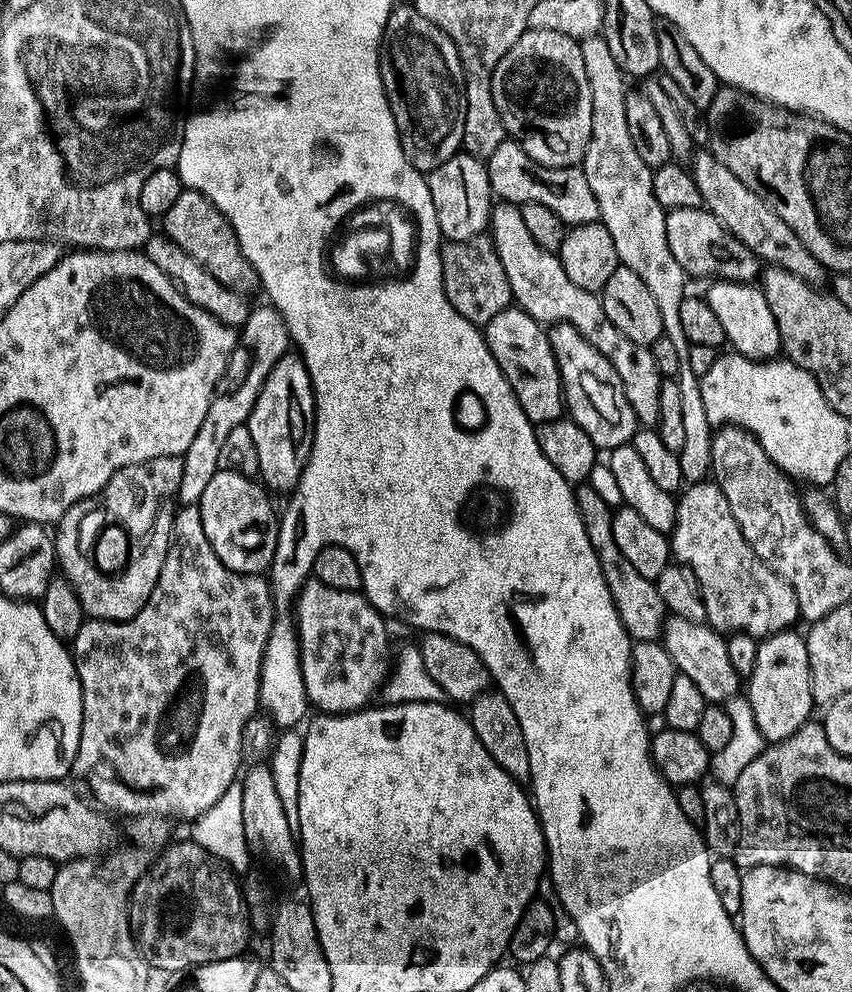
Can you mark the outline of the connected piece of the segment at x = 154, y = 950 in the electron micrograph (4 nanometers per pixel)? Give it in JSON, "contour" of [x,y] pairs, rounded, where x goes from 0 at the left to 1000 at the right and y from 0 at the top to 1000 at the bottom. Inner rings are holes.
{"contour":[[[216,845],[216,847],[209,848],[208,851],[205,849],[198,850],[192,858],[178,868],[178,872],[160,886],[160,892],[153,900],[150,930],[155,933],[155,943],[160,945],[169,967],[174,969],[175,973],[182,979],[184,976],[188,980],[218,979],[217,981],[219,981],[222,978],[229,978],[238,972],[255,972],[258,968],[281,964],[288,959],[285,956],[291,952],[291,940],[293,941],[291,916],[286,914],[286,900],[284,898],[283,888],[278,886],[268,872],[262,871],[258,866],[251,861],[243,859],[237,853],[229,851],[224,845]]]}

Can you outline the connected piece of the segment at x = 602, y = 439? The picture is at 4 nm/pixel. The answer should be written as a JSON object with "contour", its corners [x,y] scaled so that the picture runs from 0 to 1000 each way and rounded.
{"contour":[[[649,327],[642,332],[642,337],[655,367],[662,409],[669,422],[692,438],[692,446],[697,446],[702,454],[717,454],[738,447],[749,424],[744,413],[739,413],[739,405],[735,405],[735,397],[730,393],[730,385],[725,385],[721,369],[716,369],[714,362],[702,357],[702,353],[697,353],[697,349],[674,333],[674,329]]]}

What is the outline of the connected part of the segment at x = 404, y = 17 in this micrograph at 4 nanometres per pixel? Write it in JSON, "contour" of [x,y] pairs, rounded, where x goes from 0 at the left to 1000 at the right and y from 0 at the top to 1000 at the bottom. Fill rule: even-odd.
{"contour":[[[466,3],[455,16],[451,37],[446,40],[446,78],[462,115],[472,151],[492,173],[508,173],[523,163],[523,159],[541,152],[545,143],[545,72],[540,55],[523,33],[514,30],[505,18],[495,18],[482,3]]]}

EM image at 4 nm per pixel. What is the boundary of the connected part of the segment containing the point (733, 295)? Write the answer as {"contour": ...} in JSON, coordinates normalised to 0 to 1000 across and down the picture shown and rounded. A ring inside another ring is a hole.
{"contour":[[[842,282],[830,287],[829,301],[833,313],[847,325],[851,344],[865,359],[874,359],[881,363],[908,363],[917,358],[913,327],[908,325],[908,317],[904,317],[904,308],[899,305],[896,293],[886,285],[867,286],[860,282]]]}

